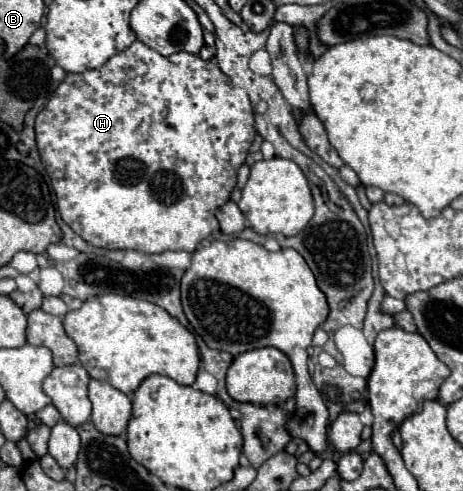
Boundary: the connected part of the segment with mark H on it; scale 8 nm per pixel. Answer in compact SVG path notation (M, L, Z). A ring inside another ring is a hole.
M141 41L131 43L125 51L113 55L101 69L91 69L85 73L67 73L51 95L45 109L35 119L37 147L41 161L51 177L53 191L57 195L57 209L61 219L87 243L103 249L135 249L141 253L163 253L163 251L189 251L193 253L197 245L219 227L215 211L230 200L233 187L237 185L237 169L245 163L249 147L255 139L253 127L253 109L247 93L229 81L229 77L209 61L203 61L199 55L175 53L169 57L159 55L155 49L143 45Z

